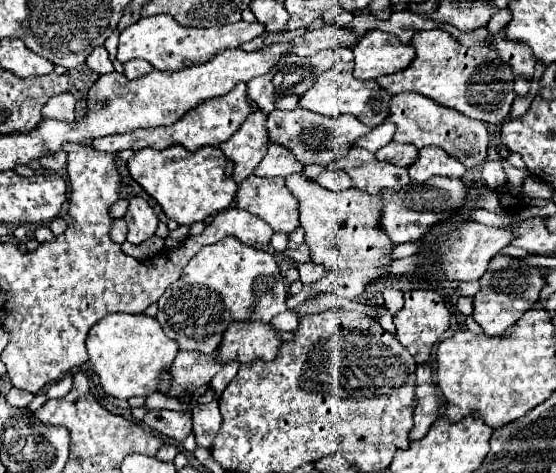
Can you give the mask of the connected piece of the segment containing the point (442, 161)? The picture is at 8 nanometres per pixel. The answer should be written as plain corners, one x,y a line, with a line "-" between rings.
426,147
420,151
416,163
408,167
408,175
410,175
412,183
424,183
426,179
430,179
434,175
464,177
466,167
458,159
448,157
442,149

